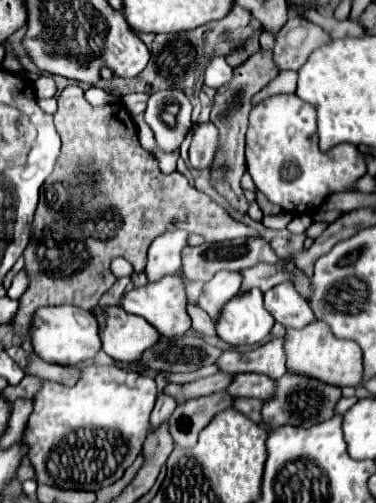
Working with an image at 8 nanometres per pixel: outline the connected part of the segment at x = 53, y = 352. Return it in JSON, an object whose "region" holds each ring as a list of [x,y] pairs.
{"region":[[[45,306],[37,310],[33,332],[31,332],[31,344],[39,358],[63,364],[63,366],[77,366],[85,360],[95,358],[95,354],[101,350],[101,338],[99,338],[99,324],[93,312],[79,310],[75,306]]]}

